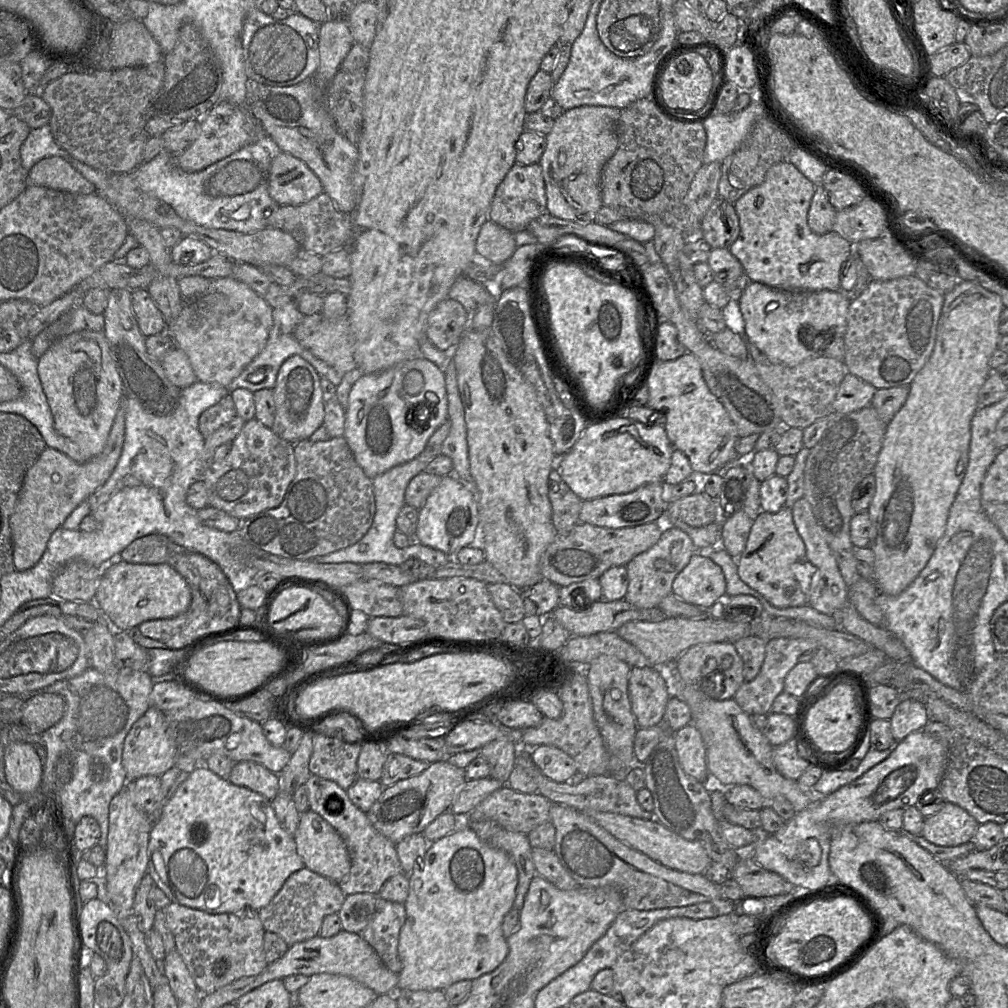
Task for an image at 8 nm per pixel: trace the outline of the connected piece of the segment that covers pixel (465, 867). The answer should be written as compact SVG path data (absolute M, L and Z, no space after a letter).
M461 823L455 831L447 836L434 842L429 842L429 848L425 855L417 858L411 874L406 875L409 879L409 895L404 903L406 921L400 930L398 941L398 955L402 963L402 970L399 973L397 990L444 990L462 980L473 981L478 979L482 975L494 971L504 961L509 953L509 947L502 932L502 923L505 915L513 908L518 883L516 866L504 851L489 847L479 839L467 823Z

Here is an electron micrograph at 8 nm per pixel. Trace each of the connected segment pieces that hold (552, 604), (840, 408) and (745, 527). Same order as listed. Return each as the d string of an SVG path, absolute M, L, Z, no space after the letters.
M543 579L534 586L520 591L525 616L549 616L559 605L559 586Z
M847 372L836 394L834 411L848 414L867 407L871 404L876 391L870 383Z
M743 509L726 518L722 526L720 547L738 559L745 550L754 520Z

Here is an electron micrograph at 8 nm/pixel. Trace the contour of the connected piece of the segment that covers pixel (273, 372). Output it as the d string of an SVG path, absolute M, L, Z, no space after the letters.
M294 301L284 304L279 308L273 309L272 316L273 325L265 346L252 360L252 362L242 371L242 373L237 378L235 378L228 387L226 387L229 391L229 394L239 387L248 389L253 393L263 388L273 389L280 366L288 357L292 355L299 355L309 362L319 375L327 377L337 389L337 386L342 381L343 374L338 373L323 360L314 356L309 350L301 346L294 337L294 329L304 317L304 315L297 309Z

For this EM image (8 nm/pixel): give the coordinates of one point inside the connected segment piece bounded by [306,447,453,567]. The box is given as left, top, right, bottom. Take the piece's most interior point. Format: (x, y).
(376, 545)

